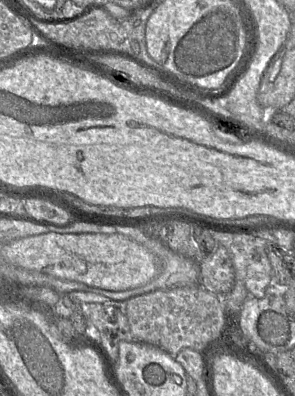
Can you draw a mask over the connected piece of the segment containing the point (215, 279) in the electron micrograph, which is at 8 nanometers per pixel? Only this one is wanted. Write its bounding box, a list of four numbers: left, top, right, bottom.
[199,244,235,297]

